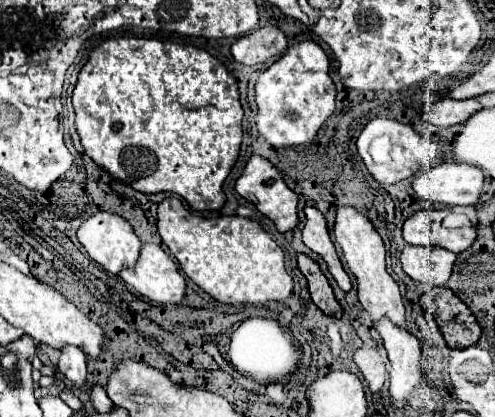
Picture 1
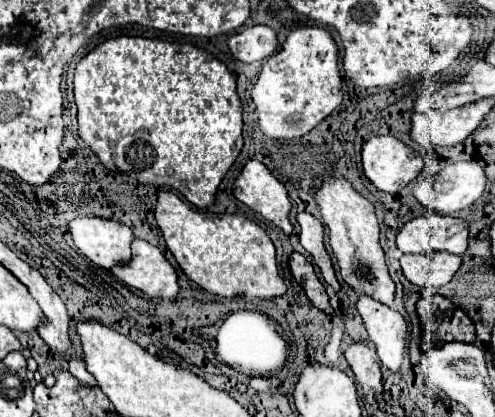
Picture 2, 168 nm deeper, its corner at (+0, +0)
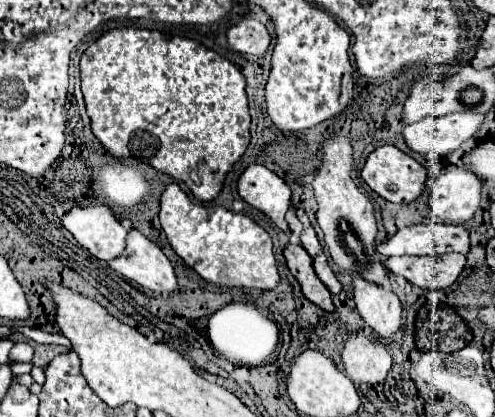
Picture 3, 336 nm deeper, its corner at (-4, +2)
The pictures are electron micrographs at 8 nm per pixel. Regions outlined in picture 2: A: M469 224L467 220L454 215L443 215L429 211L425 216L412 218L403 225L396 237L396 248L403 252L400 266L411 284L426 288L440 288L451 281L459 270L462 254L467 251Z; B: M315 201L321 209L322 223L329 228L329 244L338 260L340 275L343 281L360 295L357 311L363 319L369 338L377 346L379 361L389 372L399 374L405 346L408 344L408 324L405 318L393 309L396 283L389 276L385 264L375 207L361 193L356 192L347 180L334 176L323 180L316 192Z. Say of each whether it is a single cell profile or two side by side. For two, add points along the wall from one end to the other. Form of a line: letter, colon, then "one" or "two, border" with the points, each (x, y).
A: two, border (403, 253), (426, 253), (443, 250), (461, 255)
B: two, border (360, 295), (365, 294), (373, 297), (392, 308)

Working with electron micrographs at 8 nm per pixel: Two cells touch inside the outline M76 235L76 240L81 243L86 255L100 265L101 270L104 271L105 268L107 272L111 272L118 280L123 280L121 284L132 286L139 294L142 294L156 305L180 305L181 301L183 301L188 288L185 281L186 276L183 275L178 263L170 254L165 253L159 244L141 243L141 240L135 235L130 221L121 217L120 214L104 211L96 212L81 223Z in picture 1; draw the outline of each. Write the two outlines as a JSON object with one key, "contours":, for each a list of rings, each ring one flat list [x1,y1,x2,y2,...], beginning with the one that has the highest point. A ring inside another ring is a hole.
{"contours":[[[96,212,81,223,76,235,76,240,81,243,86,255,100,265,101,270,104,271,105,268,114,277,117,277,121,270,135,265,139,258,141,240,135,235,130,221,121,217,120,214]],[[142,243,135,265,121,270,117,278,123,280,121,284,132,286,156,305,180,305,188,292,186,276,183,275,178,263,157,243]]]}

